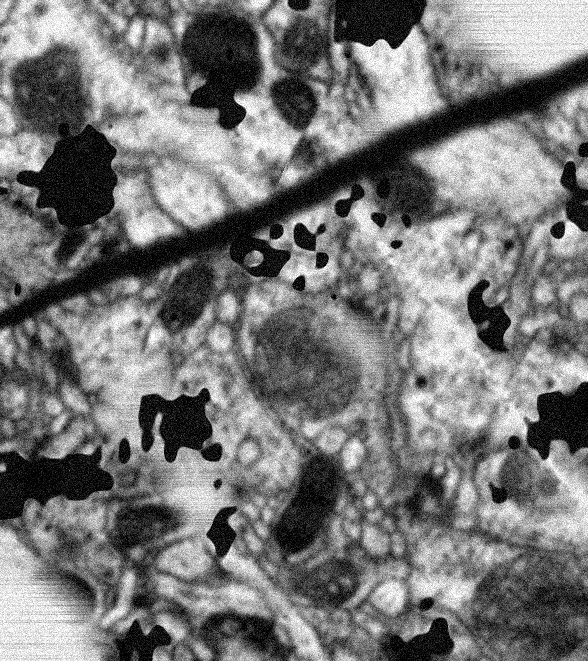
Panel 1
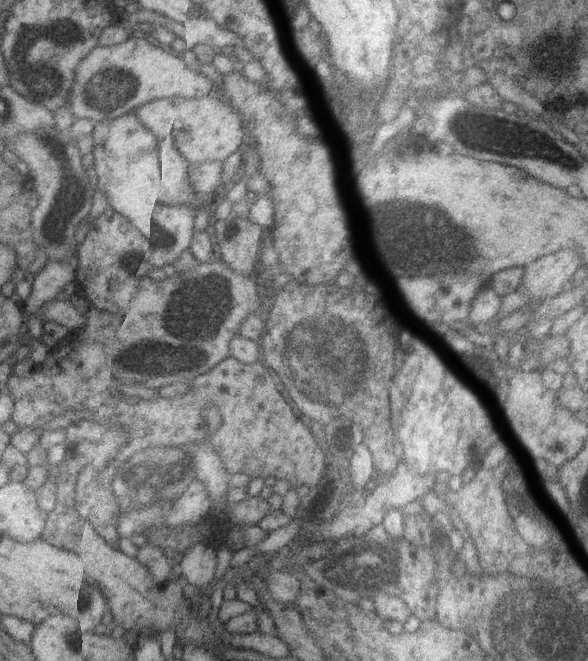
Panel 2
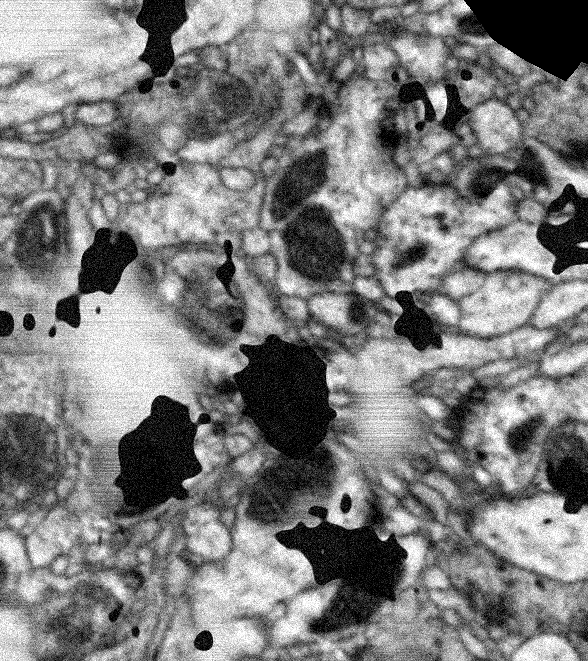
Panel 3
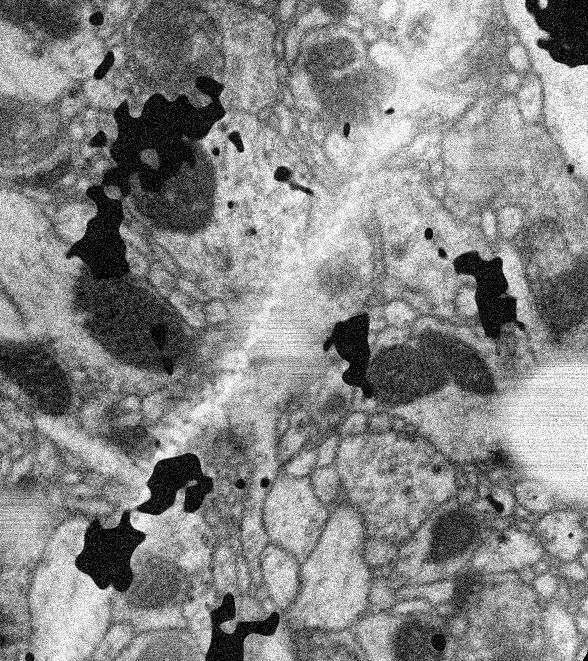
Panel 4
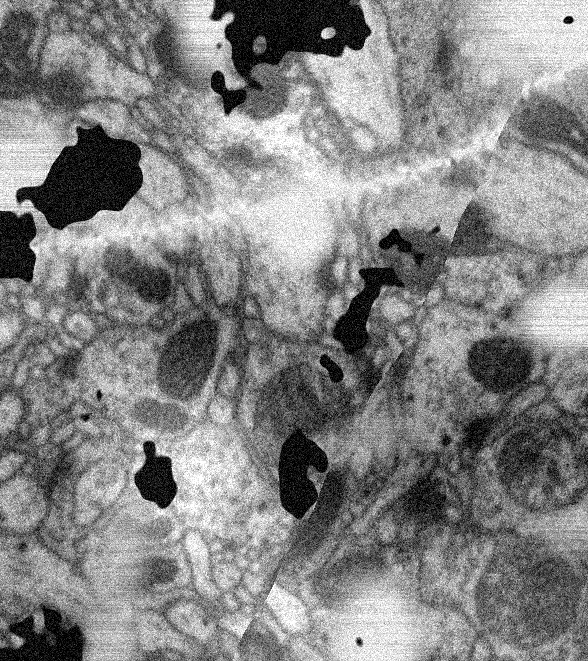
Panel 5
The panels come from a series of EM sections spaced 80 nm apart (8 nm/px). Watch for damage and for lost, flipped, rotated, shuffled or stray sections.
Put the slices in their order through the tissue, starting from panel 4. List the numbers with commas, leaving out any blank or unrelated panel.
4, 3, 2, 5, 1

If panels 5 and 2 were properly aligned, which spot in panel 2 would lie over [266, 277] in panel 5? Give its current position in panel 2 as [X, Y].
[292, 236]

